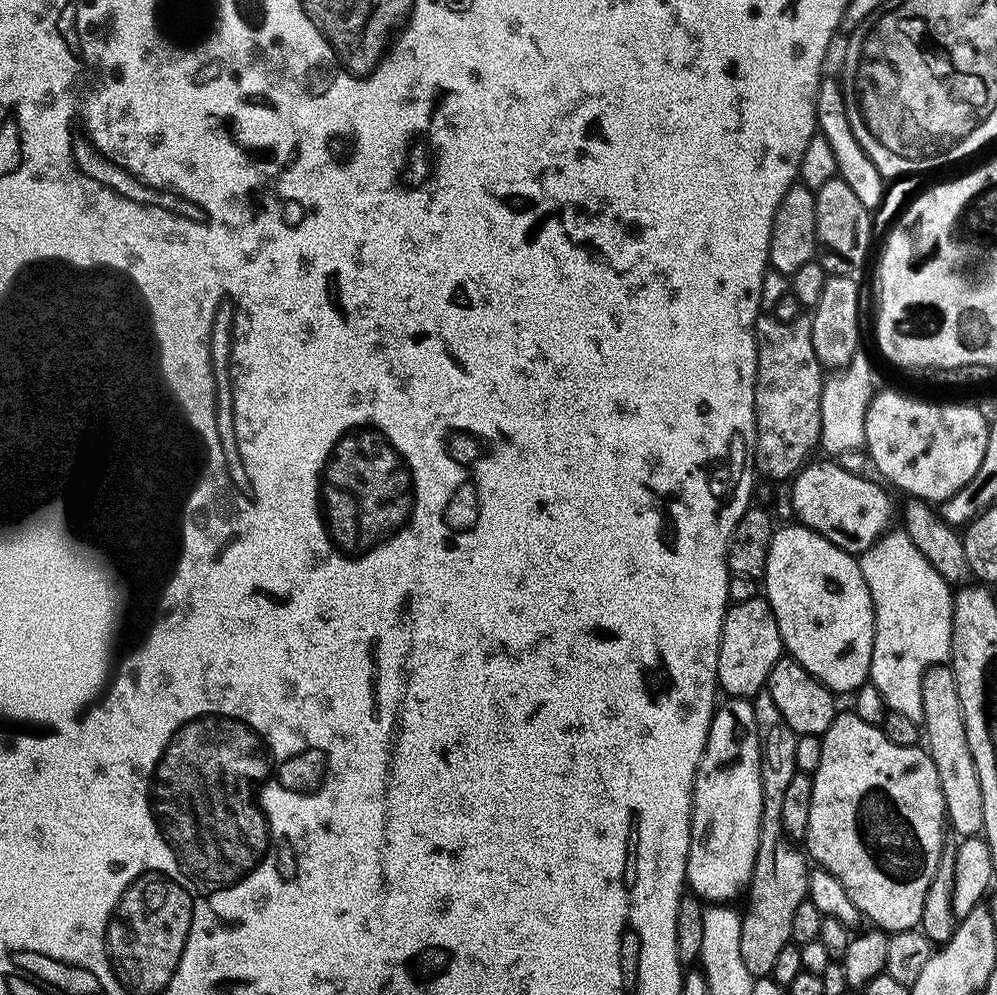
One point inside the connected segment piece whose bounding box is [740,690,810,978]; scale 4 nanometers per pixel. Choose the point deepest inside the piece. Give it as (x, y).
(779, 885)

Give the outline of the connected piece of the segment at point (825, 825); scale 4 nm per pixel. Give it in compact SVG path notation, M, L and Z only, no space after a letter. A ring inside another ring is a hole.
M852 710L841 711L837 714L834 722L830 722L830 730L824 732L820 741L822 742L822 762L818 762L818 770L811 773L813 793L810 799L810 818L802 841L807 855L813 861L816 859L815 863L819 867L834 874L834 878L838 878L838 882L842 882L842 890L846 890L846 894L850 894L850 902L854 902L854 906L865 921L868 920L875 927L883 928L889 934L901 932L907 928L916 928L922 918L922 902L926 902L926 890L930 890L930 882L934 879L934 870L938 870L938 858L942 858L942 846L946 835L942 786L938 782L938 770L934 766L931 756L920 746L915 748L894 746L894 742L890 742L890 738L886 738L883 727L862 722L862 718L858 718L855 711Z

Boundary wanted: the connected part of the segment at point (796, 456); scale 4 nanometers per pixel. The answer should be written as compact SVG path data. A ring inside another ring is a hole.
M776 314L756 317L756 471L761 477L791 481L796 473L809 463L812 451L820 443L820 399L826 379L825 369L814 354L812 321L807 315L797 320L779 320Z

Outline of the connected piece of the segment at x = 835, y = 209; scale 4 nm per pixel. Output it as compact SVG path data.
M839 176L830 178L826 186L822 186L816 193L816 243L818 245L818 259L824 271L834 276L856 276L864 268L868 260L868 243L872 240L872 220L870 210L858 202L854 190L846 186L846 182Z

